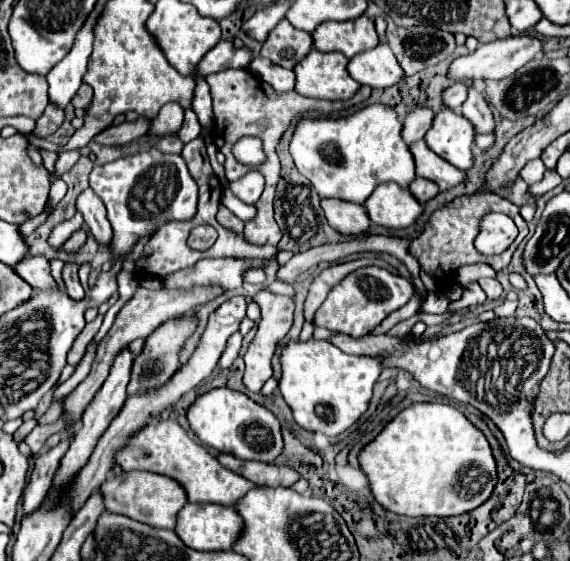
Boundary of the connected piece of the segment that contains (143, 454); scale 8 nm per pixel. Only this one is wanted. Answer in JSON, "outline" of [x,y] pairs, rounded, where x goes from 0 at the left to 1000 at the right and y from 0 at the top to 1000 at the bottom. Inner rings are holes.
{"outline":[[[272,750],[265,758],[254,758],[230,779],[209,807],[202,807],[202,822],[216,840],[251,836],[265,843],[279,843],[289,850],[300,850],[314,857],[314,865],[328,879],[328,893],[335,897],[384,897],[384,900],[412,900],[419,886],[426,886],[437,872],[451,868],[430,850],[395,836],[360,797],[335,783],[328,768],[311,750]]]}

